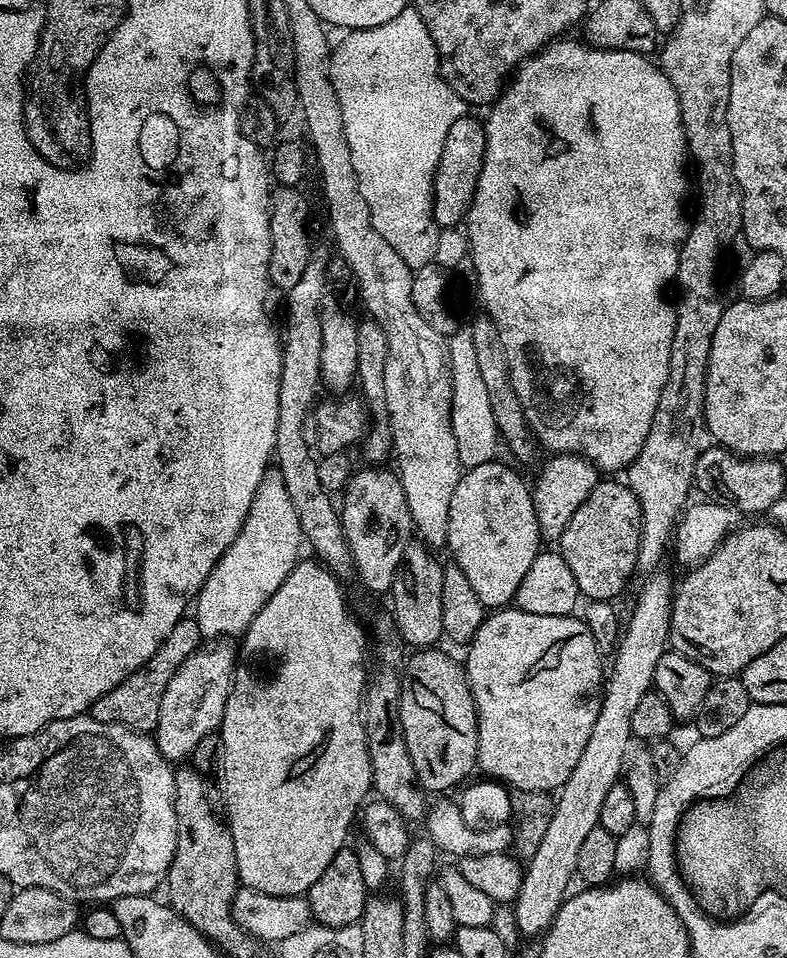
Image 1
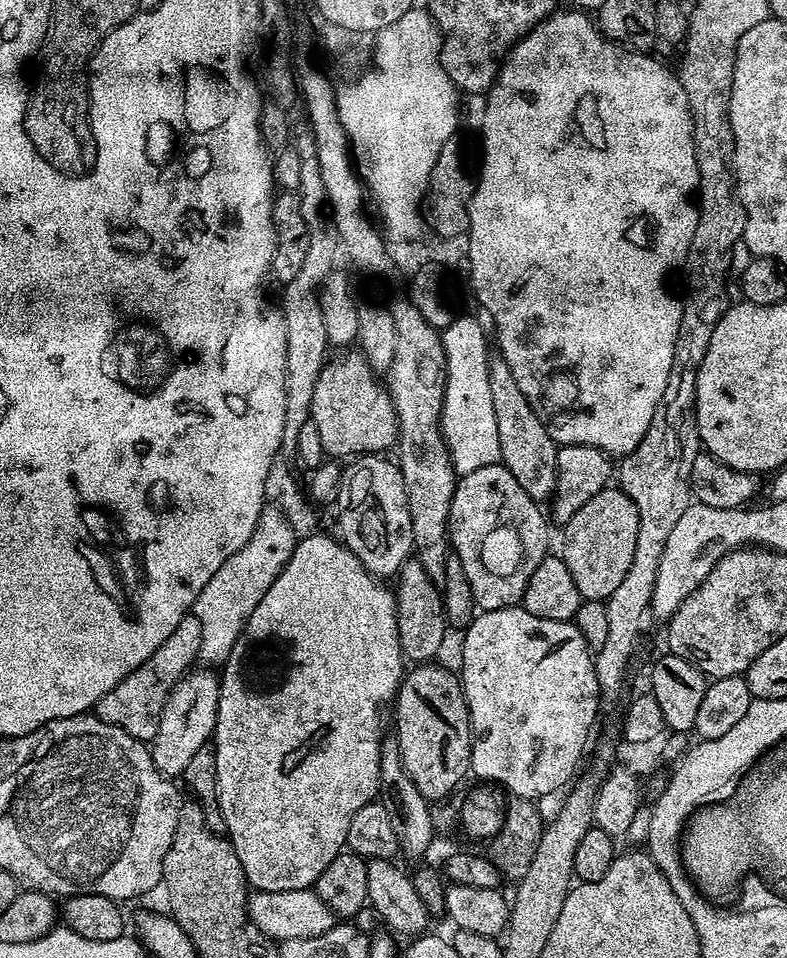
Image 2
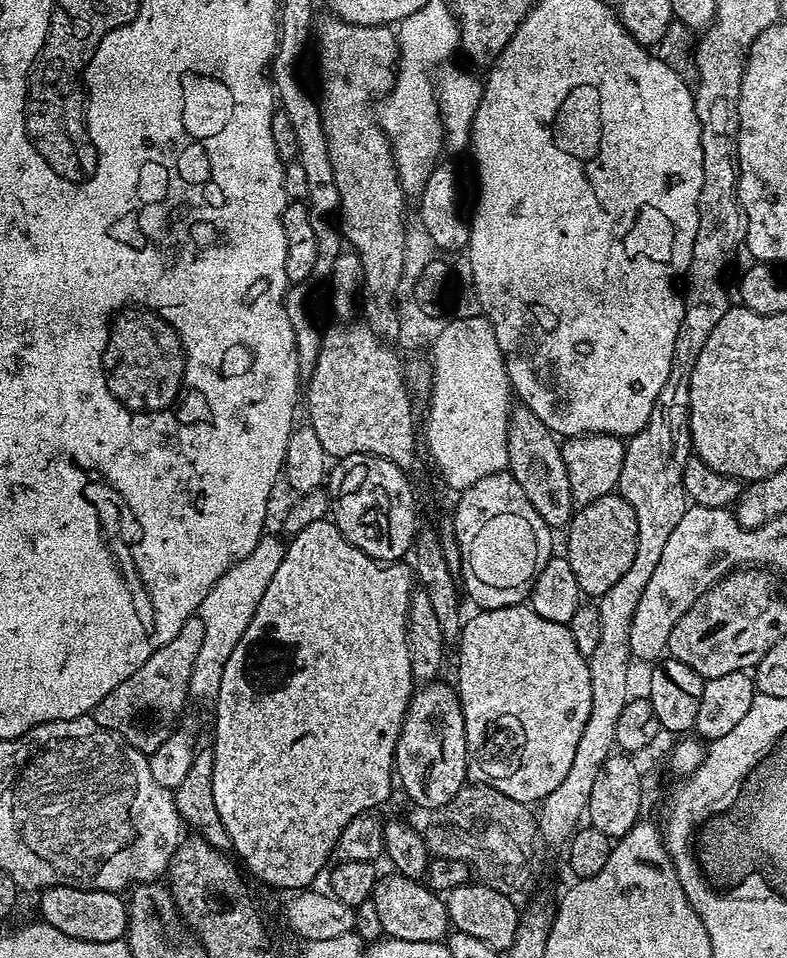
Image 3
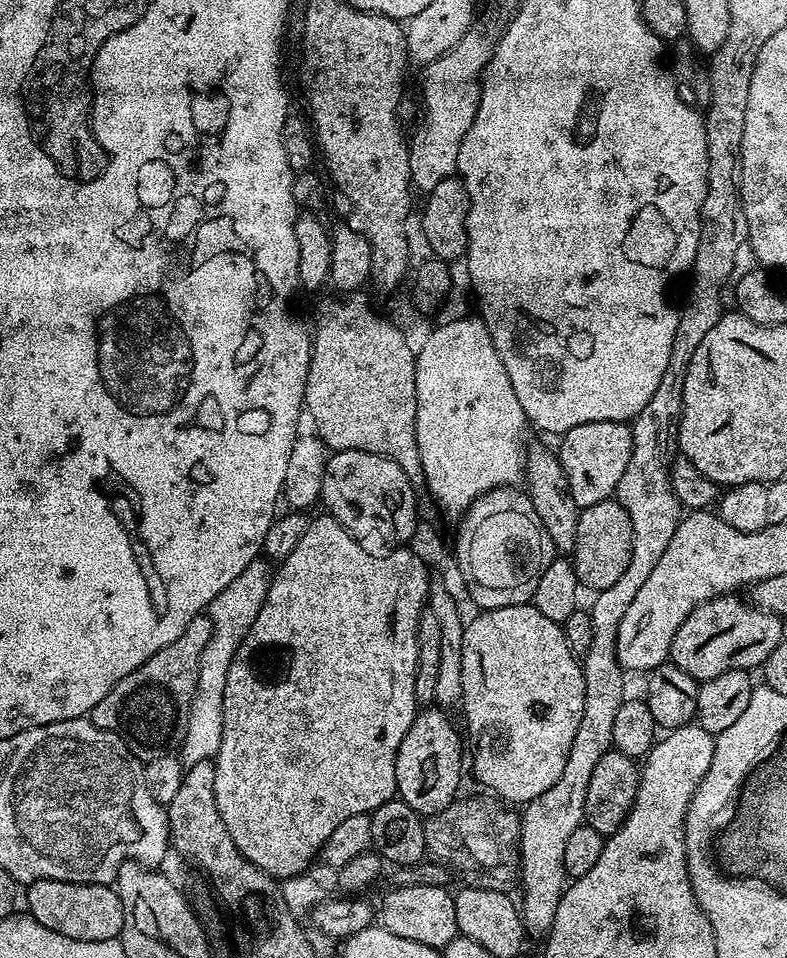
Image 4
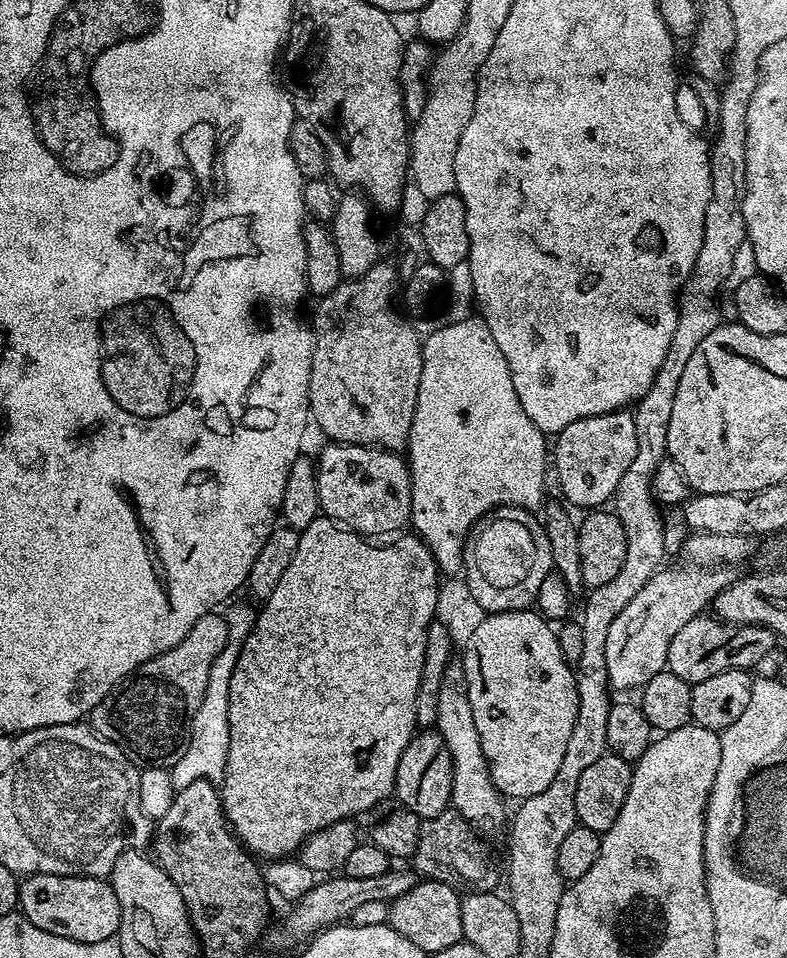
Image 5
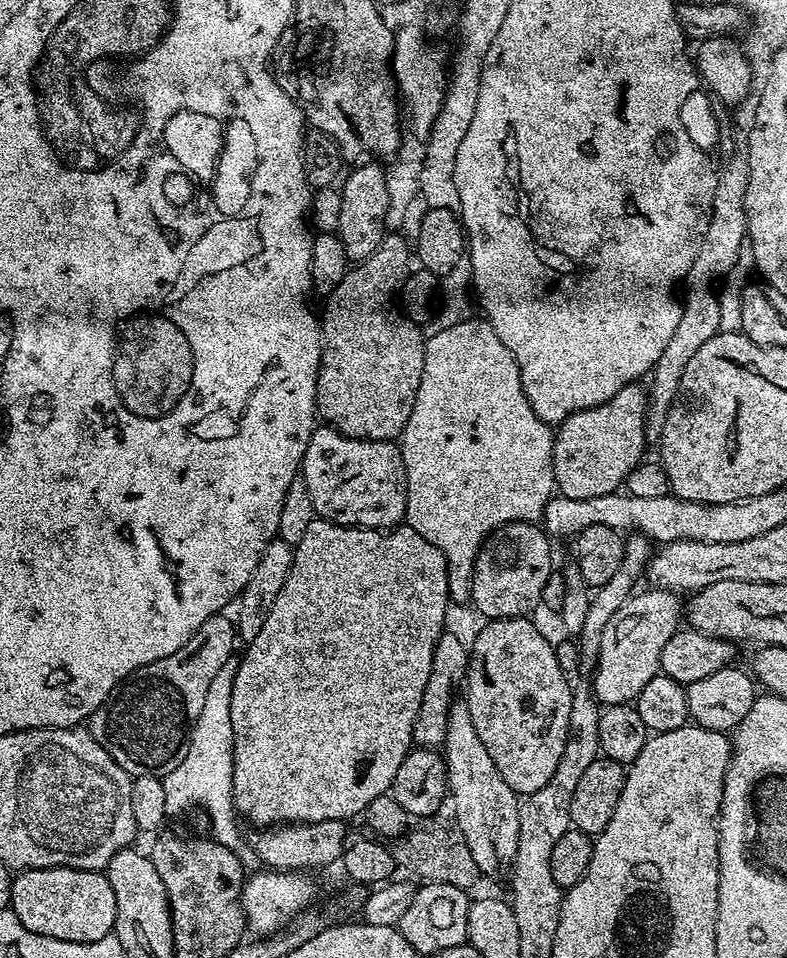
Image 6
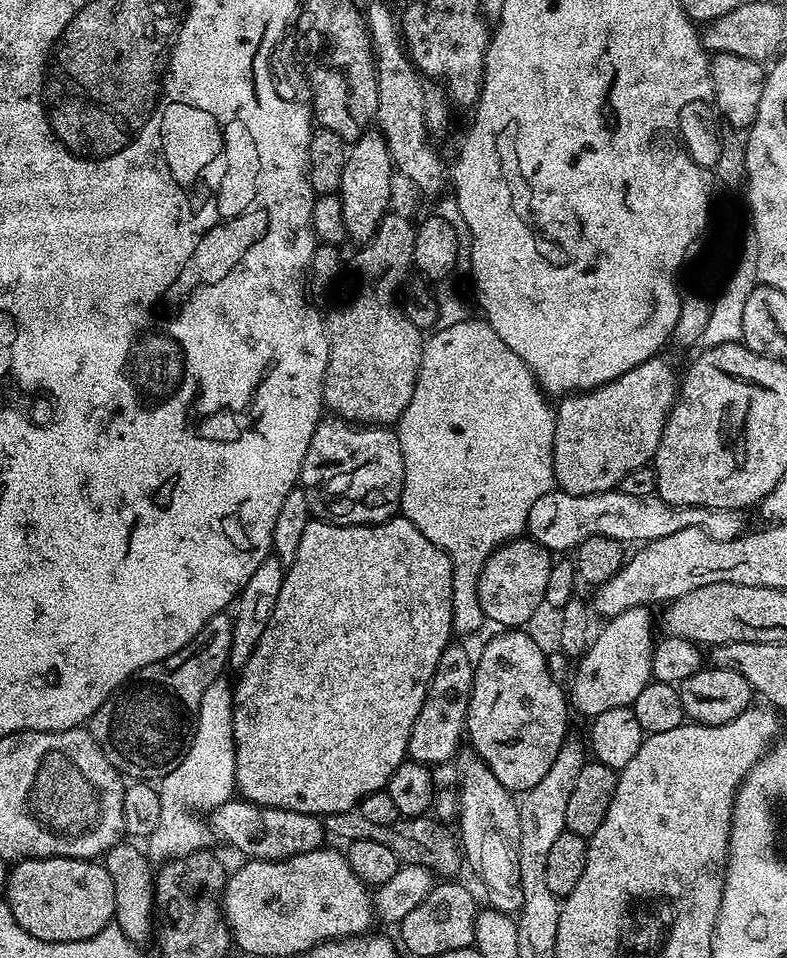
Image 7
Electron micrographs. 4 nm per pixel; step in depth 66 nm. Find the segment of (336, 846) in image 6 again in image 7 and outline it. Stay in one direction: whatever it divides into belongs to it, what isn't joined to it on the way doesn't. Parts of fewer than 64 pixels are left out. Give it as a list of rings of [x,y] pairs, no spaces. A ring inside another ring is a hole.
[[[233,798],[210,813],[212,831],[232,848],[237,848],[244,858],[254,860],[285,860],[298,854],[321,847],[325,843],[326,831],[319,816],[302,814],[281,808],[263,808],[243,798]]]

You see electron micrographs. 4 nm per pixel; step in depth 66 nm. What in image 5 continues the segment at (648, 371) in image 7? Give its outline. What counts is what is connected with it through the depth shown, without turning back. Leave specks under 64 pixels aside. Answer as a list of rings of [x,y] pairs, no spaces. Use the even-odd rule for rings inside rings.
[[[621,410],[610,414],[598,414],[590,418],[578,418],[578,422],[570,422],[554,436],[554,480],[560,483],[560,492],[576,508],[596,510],[615,497],[618,482],[622,482],[622,474],[630,470],[630,462],[634,462],[634,454],[638,454],[638,430],[636,417],[631,411]]]

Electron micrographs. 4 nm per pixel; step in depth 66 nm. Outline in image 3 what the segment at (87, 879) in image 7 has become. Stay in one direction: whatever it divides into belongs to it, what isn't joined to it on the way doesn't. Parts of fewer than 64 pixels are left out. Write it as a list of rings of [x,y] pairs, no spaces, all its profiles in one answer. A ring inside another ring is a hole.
[[[54,886],[43,889],[40,896],[40,916],[43,923],[62,930],[82,942],[114,942],[125,939],[128,930],[128,905],[119,892],[106,890],[82,890],[74,886]]]

